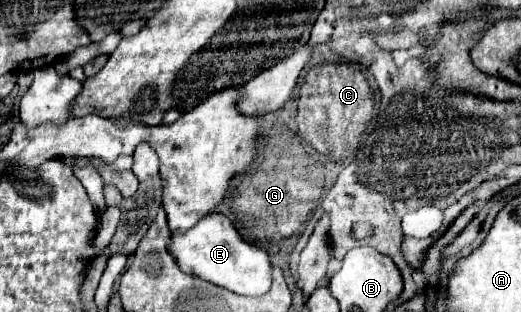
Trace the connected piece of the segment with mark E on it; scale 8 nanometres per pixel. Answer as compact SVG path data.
M207 214L193 228L171 232L167 248L181 270L205 278L207 282L213 282L235 294L263 296L271 286L271 262L267 252L245 242L233 228L231 220L223 214Z

